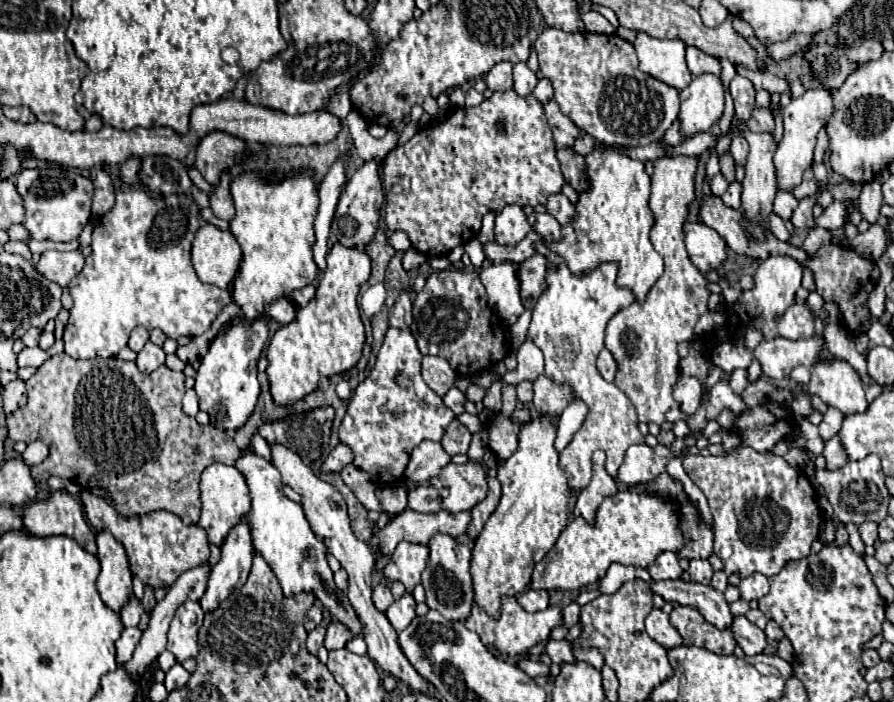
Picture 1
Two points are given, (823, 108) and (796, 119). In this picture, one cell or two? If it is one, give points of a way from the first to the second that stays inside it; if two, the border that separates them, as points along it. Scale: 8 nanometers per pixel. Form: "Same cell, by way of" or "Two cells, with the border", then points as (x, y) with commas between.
Same cell, by way of (811, 111)

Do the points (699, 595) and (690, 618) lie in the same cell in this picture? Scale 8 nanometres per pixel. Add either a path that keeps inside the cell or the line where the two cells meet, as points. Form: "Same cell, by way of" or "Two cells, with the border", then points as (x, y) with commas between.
Two cells, with the border (679, 604), (697, 609), (708, 623), (711, 623), (718, 629), (731, 628)

